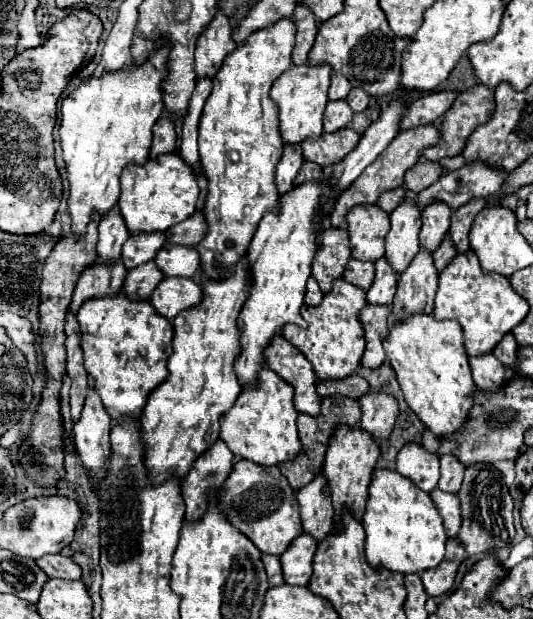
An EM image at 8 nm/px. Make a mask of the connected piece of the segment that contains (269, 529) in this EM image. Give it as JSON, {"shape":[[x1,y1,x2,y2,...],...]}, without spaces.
{"shape":[[237,460,233,464,229,478,223,482,219,494,219,510,225,514,227,522,233,524,233,528,245,534,265,554,261,560,267,572,269,586,285,584,279,556,287,550,291,540,297,538,297,534,301,534,301,520,295,490,289,486,287,478,279,472,279,468,277,466,261,468,251,460]]}

